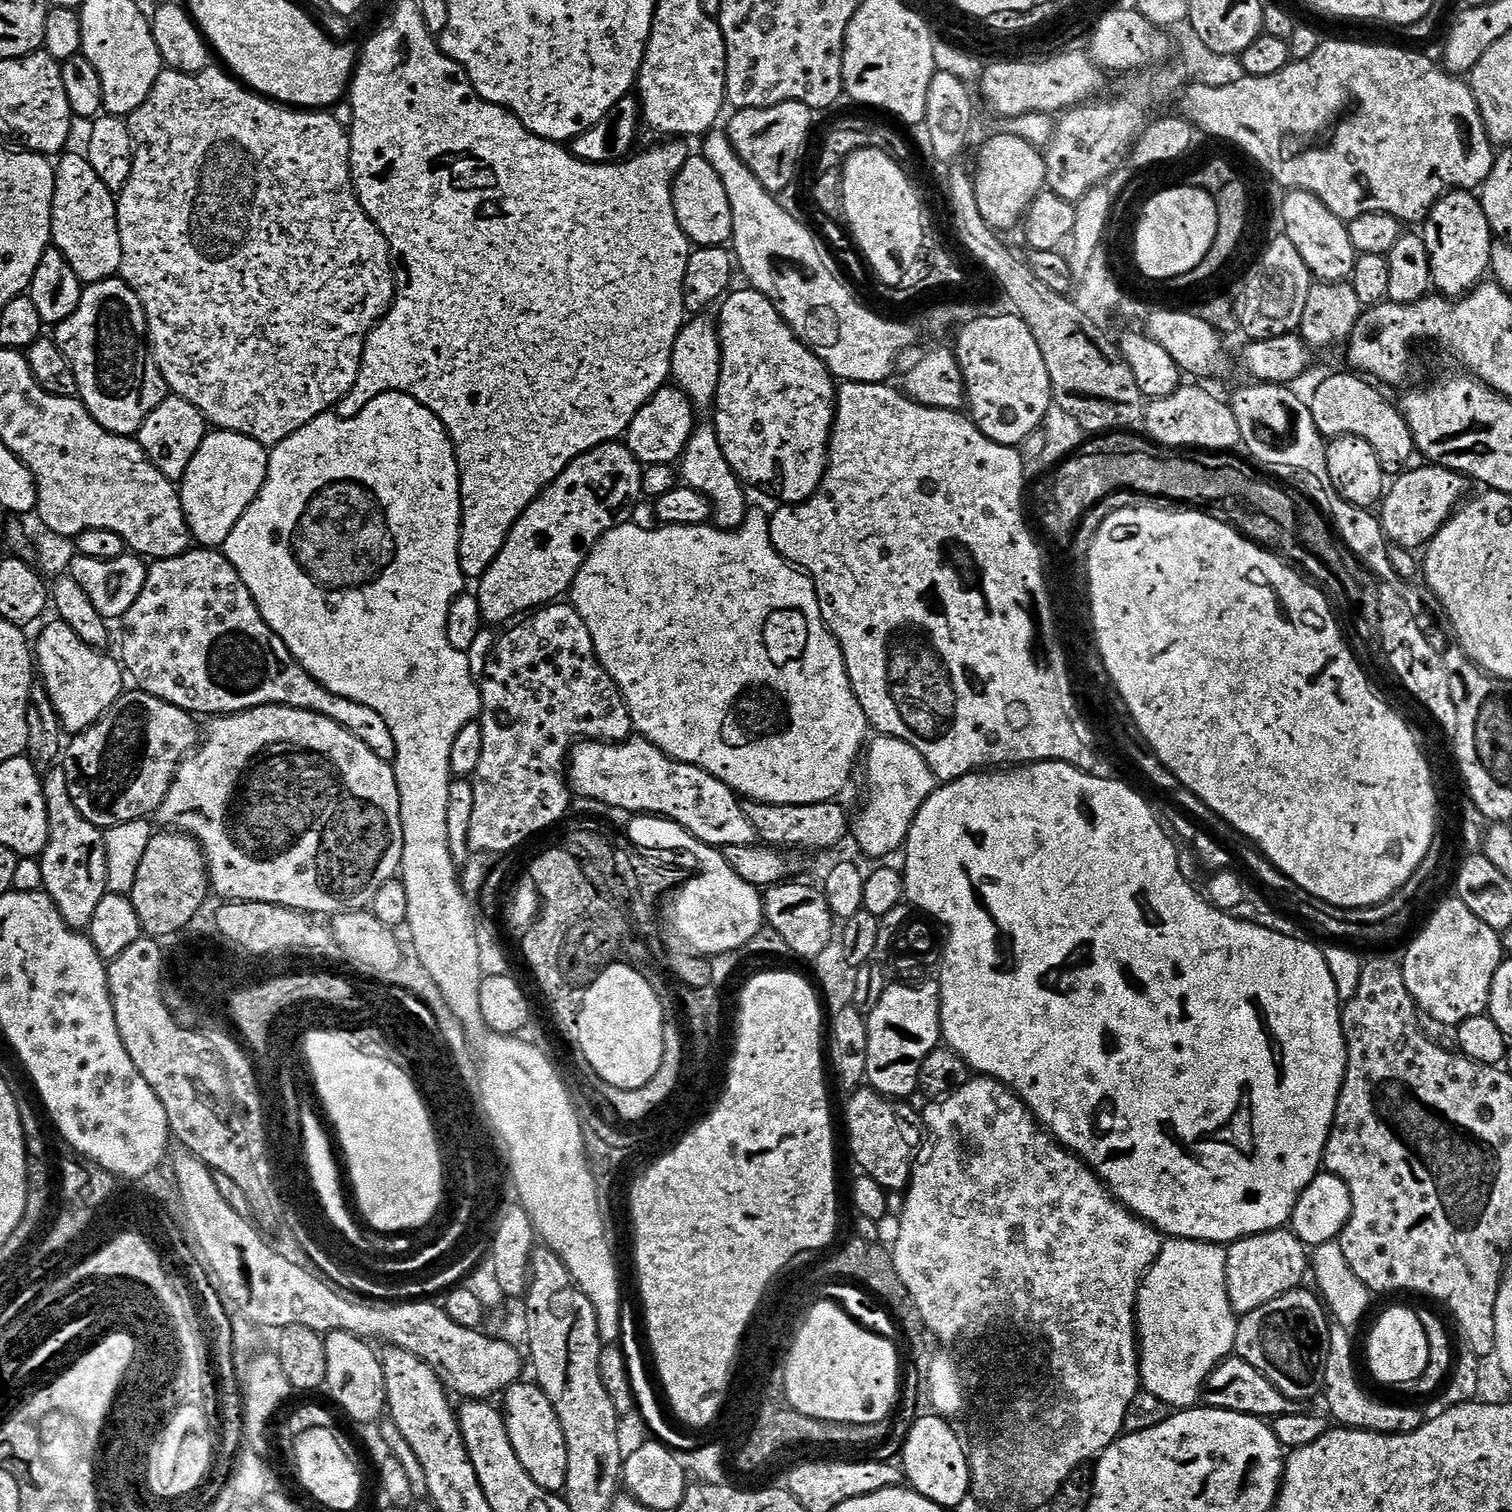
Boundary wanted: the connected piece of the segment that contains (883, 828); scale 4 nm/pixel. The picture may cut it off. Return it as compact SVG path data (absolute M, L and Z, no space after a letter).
M877 735L867 749L866 760L867 756L868 801L865 802L864 809L854 816L854 840L856 836L857 846L868 856L888 856L891 852L899 853L903 849L904 841L908 838L908 831L918 810L930 798L930 794L936 791L938 781L928 763L922 758L922 754L918 754L914 746L893 736Z

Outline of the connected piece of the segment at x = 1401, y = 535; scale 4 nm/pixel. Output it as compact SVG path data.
M1429 463L1418 470L1401 471L1393 480L1396 481L1393 484L1391 481L1378 508L1380 524L1391 543L1411 550L1423 549L1434 534L1438 534L1448 517L1465 499L1464 491L1470 487L1469 481L1459 472Z

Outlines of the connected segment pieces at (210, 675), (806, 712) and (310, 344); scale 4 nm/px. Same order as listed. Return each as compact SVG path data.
M192 546L174 558L152 560L148 564L146 586L142 586L142 594L138 594L138 602L130 606L122 619L125 626L122 664L127 675L136 679L135 687L139 691L148 692L154 698L200 718L223 718L229 714L250 712L267 704L301 708L322 714L330 718L330 722L338 722L338 726L353 732L363 744L370 746L378 758L395 761L394 734L390 734L390 726L386 726L382 714L378 714L378 710L370 710L370 706L362 706L362 702L354 702L326 690L326 686L319 684L297 662L286 642L282 642L280 635L264 621L250 590L246 590L246 582L242 582L238 570L223 551Z
M749 518L745 520L743 526L735 530L725 530L708 524L699 524L698 526L674 526L669 524L655 527L639 528L635 522L629 522L620 524L614 530L610 530L592 547L592 552L586 558L584 565L580 567L580 572L576 575L576 580L572 583L570 589L570 603L572 607L578 610L578 614L582 614L582 622L586 622L586 626L590 626L590 638L594 638L598 658L602 662L602 666L610 674L610 678L614 678L618 690L628 704L628 713L632 719L633 729L644 739L652 744L657 744L667 756L672 756L675 760L681 760L687 764L693 764L710 774L714 774L724 784L731 786L733 792L749 800L761 800L763 804L823 804L835 801L839 797L836 795L843 790L844 783L851 778L852 767L855 766L856 759L859 756L861 759L862 753L869 743L870 735L868 736L868 732L870 733L870 725L852 689L850 678L848 677L848 666L840 649L840 641L828 628L824 618L824 611L820 609L816 588L812 585L811 580L799 568L789 564L783 556L778 554L778 550L772 545L772 539L768 533L767 519L755 520L755 518Z
M209 66L204 71L195 74L173 72L171 70L161 71L146 98L146 102L142 102L142 106L138 106L138 110L134 110L131 116L127 117L128 129L132 135L134 145L134 155L130 182L126 182L126 186L118 193L116 201L118 230L122 238L122 266L118 276L119 279L125 280L129 288L132 288L138 294L138 298L142 302L146 321L146 340L150 345L150 356L154 361L155 371L156 368L160 371L161 378L172 387L171 391L175 395L181 396L182 399L190 401L213 429L222 432L237 432L246 438L254 438L254 442L259 444L275 446L282 443L286 438L290 438L290 434L302 430L302 426L314 422L314 418L331 413L340 401L348 395L348 391L354 386L354 382L358 378L360 365L364 363L366 335L387 317L388 309L391 308L392 301L396 299L398 279L396 280L395 274L392 273L392 260L394 264L392 248L388 245L388 240L382 234L382 230L378 230L376 223L366 214L359 198L356 197L356 189L352 186L352 141L349 129L345 125L343 128L334 117L328 116L332 114L327 111L293 110L291 107L281 106L279 103L249 90L243 83L233 79L227 71L224 72L219 72L215 66Z

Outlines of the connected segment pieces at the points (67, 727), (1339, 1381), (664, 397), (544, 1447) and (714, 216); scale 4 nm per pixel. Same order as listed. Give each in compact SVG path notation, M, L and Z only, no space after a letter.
M59 618L53 619L53 624L46 625L40 641L37 644L35 641L34 656L38 661L39 675L40 672L44 675L43 691L56 708L65 733L79 734L97 724L125 691L126 672L121 661L82 642L82 638L78 638L78 634L74 634L74 630L70 630L70 626L66 626Z
M1336 1326L1331 1329L1332 1337L1326 1340L1326 1359L1322 1369L1322 1396L1328 1399L1328 1408L1332 1411L1331 1419L1337 1425L1346 1428L1358 1428L1362 1432L1383 1432L1385 1434L1403 1434L1413 1432L1424 1425L1426 1416L1416 1408L1399 1408L1396 1404L1383 1404L1380 1400L1375 1400L1372 1396L1367 1396L1360 1389L1360 1384L1356 1381L1356 1364L1352 1361L1352 1340L1348 1337L1349 1329L1344 1326Z
M675 386L659 388L634 414L626 433L628 449L635 454L641 465L669 464L679 461L684 454L689 438L698 427L697 413L685 392Z
M517 1382L503 1393L502 1415L510 1446L518 1454L518 1462L526 1466L526 1474L548 1492L559 1493L566 1482L566 1438L558 1422L558 1414L546 1398L546 1394L535 1382Z
M702 154L689 155L672 185L672 205L678 222L693 245L702 248L718 248L727 245L732 238L732 211L726 186L718 178L718 170Z

